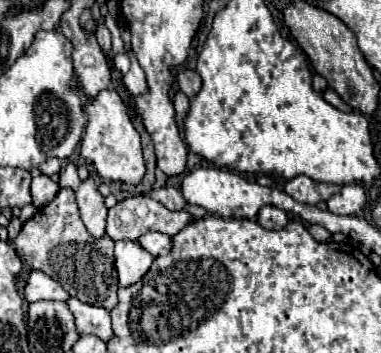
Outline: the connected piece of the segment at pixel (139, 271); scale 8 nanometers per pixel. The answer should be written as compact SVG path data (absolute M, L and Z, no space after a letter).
M118 241L114 259L120 287L130 287L140 281L154 263L154 257L138 241Z

